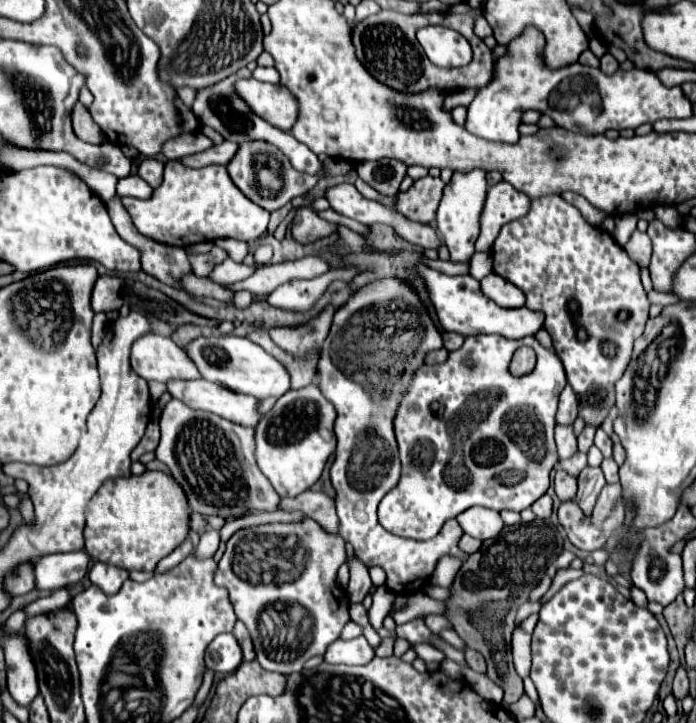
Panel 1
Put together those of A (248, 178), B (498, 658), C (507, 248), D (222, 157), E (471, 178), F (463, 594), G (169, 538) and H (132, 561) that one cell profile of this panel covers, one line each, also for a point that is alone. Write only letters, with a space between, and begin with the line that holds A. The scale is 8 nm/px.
A
B F
C
D
E
G H

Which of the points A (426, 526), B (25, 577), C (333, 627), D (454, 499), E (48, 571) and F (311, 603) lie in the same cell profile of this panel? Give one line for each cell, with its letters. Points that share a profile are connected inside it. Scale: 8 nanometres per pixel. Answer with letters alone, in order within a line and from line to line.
A D
B
C F
E

